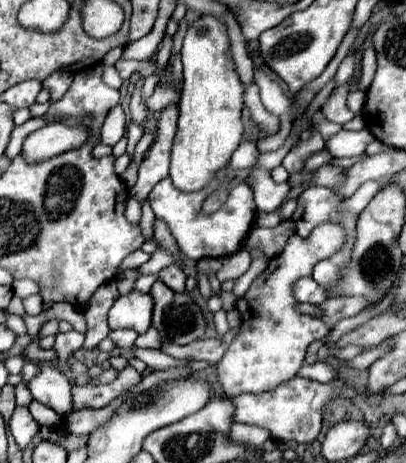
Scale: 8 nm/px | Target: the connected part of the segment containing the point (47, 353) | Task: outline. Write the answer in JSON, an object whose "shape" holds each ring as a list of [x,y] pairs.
{"shape":[[[36,335],[32,338],[31,342],[24,351],[25,360],[37,360],[37,361],[53,361],[57,359],[58,354],[55,349],[44,350],[40,348],[40,338]]]}

